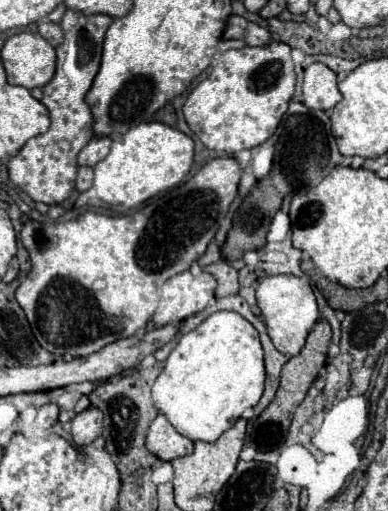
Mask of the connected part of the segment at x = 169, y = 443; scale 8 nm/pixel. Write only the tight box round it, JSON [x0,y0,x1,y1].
[146,414,194,460]

